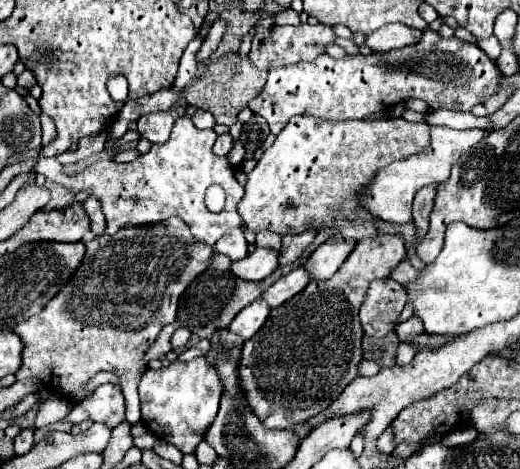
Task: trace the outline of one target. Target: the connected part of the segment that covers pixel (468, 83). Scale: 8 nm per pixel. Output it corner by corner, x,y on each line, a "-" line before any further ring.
426,30
414,48
390,52
374,52
370,56
346,56
336,60
328,54
312,62
272,68
266,86
250,100
248,108
262,116
272,134
278,134
292,116
314,116
322,120
362,120
374,112
382,112
398,102
420,98
430,108
446,108
470,112
476,104
484,104
500,88
502,72
476,44
442,38
438,32

